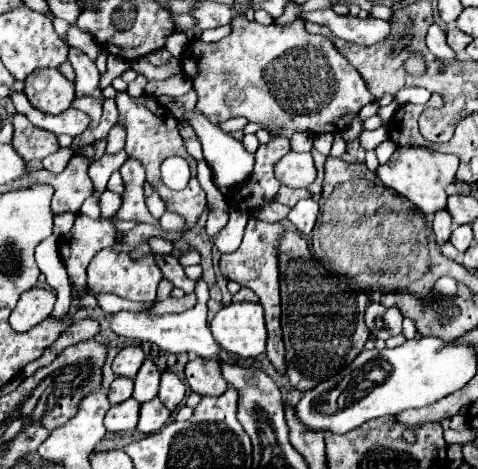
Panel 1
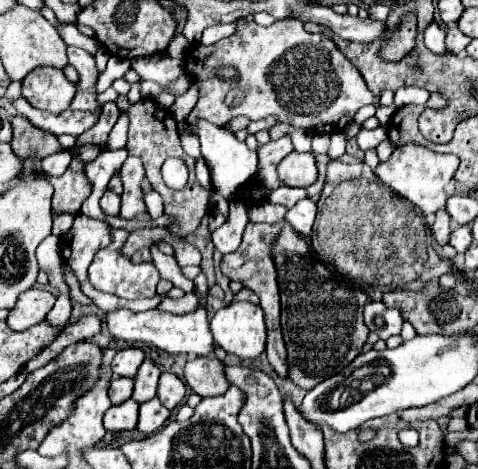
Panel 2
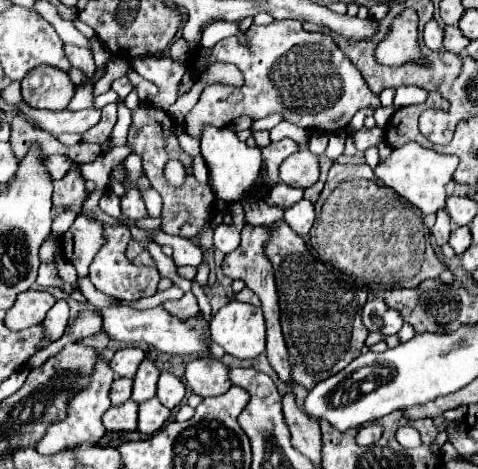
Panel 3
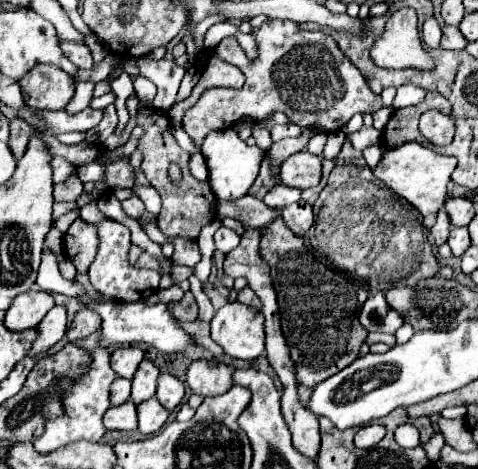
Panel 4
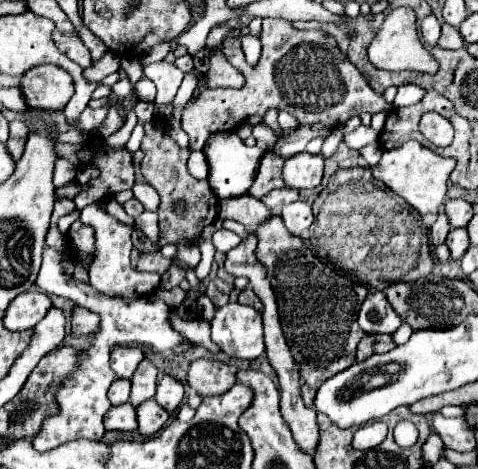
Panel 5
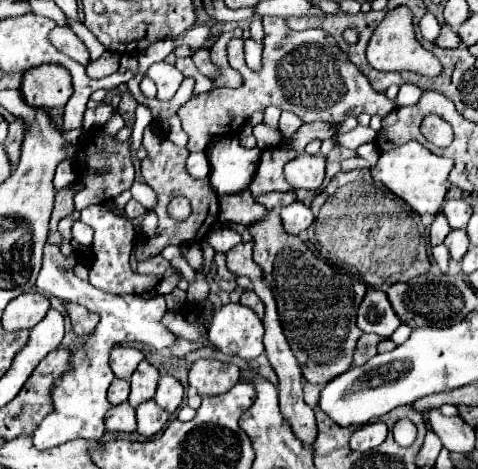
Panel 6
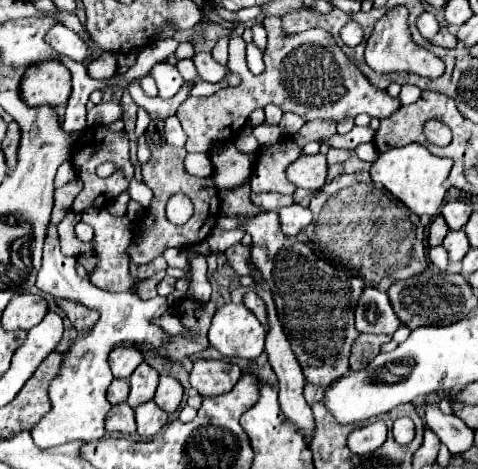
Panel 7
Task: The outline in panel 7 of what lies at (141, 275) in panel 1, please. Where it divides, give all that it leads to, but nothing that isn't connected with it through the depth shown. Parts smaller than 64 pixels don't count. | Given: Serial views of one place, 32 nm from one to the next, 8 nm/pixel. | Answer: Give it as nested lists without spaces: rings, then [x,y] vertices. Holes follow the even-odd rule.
[[[88,208],[88,212],[82,212],[82,222],[94,228],[94,252],[98,256],[98,264],[90,274],[90,282],[94,286],[104,288],[108,292],[130,292],[130,290],[136,290],[140,282],[146,282],[146,280],[134,278],[128,268],[128,262],[130,262],[128,244],[132,242],[134,226],[126,216],[112,216],[106,208]]]

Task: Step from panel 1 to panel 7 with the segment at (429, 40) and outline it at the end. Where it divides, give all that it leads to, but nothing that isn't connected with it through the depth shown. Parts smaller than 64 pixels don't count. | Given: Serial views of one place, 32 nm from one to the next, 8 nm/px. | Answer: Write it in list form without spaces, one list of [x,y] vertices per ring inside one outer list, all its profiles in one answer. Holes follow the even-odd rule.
[[[424,12],[424,14],[418,18],[416,26],[418,26],[420,34],[422,34],[426,40],[428,40],[428,38],[432,38],[432,36],[436,36],[436,32],[440,30],[440,24],[436,22],[434,14],[430,14],[430,12]]]

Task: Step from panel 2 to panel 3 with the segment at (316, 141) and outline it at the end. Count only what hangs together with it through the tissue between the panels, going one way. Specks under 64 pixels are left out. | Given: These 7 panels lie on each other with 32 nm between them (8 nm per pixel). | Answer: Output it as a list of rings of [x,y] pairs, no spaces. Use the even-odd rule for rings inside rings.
[[[316,132],[312,138],[310,138],[310,152],[320,156],[326,152],[326,146],[328,146],[328,134],[324,132]]]

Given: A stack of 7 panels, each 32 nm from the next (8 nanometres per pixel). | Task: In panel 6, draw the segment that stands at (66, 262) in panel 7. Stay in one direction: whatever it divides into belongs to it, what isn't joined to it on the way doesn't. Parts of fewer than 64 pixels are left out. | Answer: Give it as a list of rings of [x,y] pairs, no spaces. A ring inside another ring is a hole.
[[[54,244],[44,246],[44,262],[42,270],[38,274],[36,286],[50,294],[64,298],[68,302],[76,302],[86,306],[88,310],[100,314],[100,322],[96,330],[88,336],[86,346],[72,352],[72,370],[66,372],[52,388],[52,400],[54,400],[54,412],[48,414],[38,430],[32,434],[36,448],[48,450],[54,446],[60,446],[68,440],[86,438],[86,440],[100,440],[104,436],[104,414],[112,408],[112,404],[106,398],[106,392],[114,380],[114,372],[106,368],[106,358],[110,356],[110,350],[116,344],[124,342],[142,342],[156,350],[170,348],[176,344],[178,336],[172,334],[164,324],[162,318],[166,314],[166,302],[162,296],[156,298],[142,298],[142,296],[128,296],[128,294],[108,294],[98,288],[94,288],[90,282],[84,282],[74,276],[74,264],[78,262],[76,256],[62,256],[60,248]]]

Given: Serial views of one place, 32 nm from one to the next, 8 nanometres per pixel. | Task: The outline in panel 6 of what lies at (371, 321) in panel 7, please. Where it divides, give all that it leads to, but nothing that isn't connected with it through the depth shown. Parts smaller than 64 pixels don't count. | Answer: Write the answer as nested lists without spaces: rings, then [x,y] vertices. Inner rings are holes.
[[[368,290],[358,308],[358,328],[362,332],[374,332],[380,336],[392,336],[402,320],[392,310],[382,290]]]

